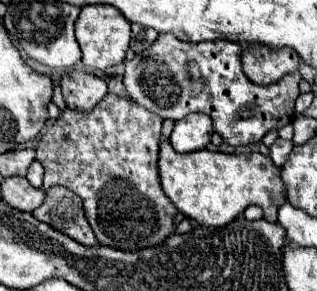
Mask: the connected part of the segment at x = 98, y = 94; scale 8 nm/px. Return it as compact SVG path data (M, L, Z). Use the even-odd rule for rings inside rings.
M73 70L63 74L61 90L65 104L71 110L89 114L107 94L107 84L93 74L87 74L83 70Z

